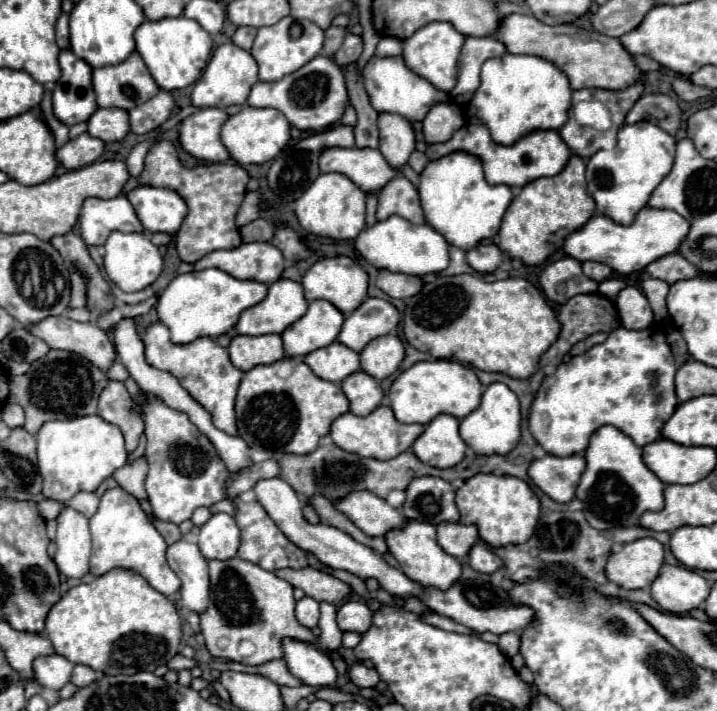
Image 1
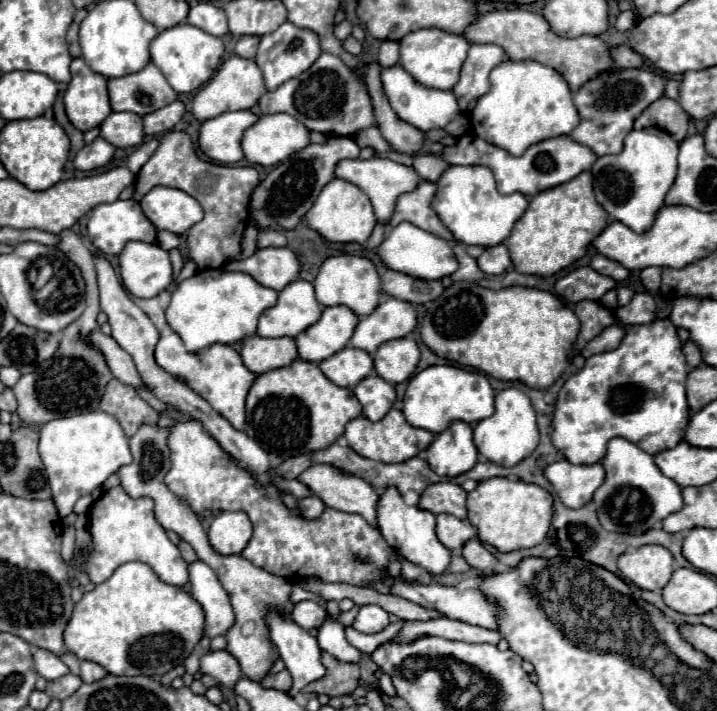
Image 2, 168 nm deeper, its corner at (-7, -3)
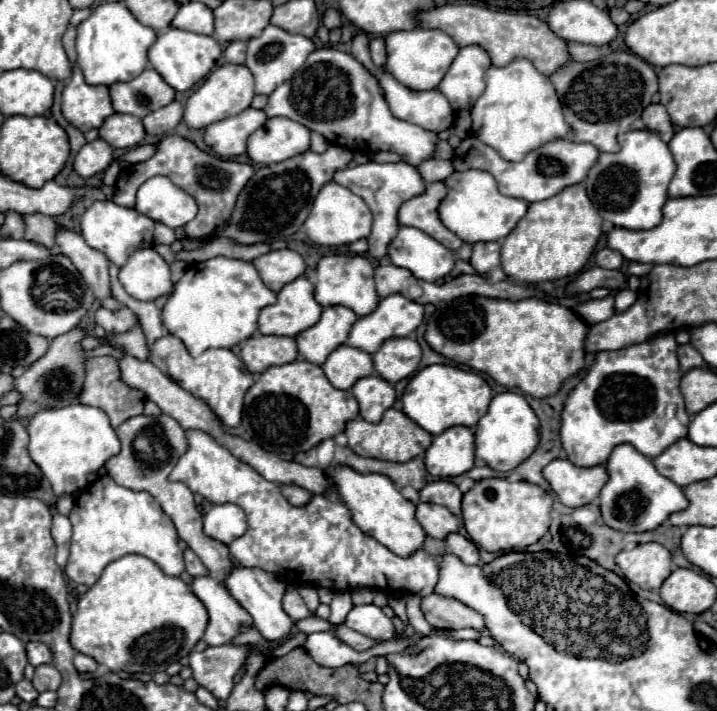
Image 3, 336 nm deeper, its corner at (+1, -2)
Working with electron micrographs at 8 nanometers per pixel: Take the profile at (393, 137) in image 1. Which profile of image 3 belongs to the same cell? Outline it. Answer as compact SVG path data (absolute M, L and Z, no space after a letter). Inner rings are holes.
M358 32L352 40L352 56L372 74L378 76L378 68L372 66L372 58L370 58L370 50L368 50L368 36L364 32Z

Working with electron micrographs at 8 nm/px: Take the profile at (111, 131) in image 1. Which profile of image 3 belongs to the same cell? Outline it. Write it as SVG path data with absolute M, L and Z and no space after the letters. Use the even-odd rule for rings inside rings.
M112 114L100 126L100 138L112 148L134 148L144 142L142 120L132 114Z

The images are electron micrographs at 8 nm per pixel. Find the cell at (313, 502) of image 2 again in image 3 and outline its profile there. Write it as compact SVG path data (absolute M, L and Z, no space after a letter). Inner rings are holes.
M288 484L288 486L282 486L282 494L288 498L288 502L292 502L292 506L306 506L312 498L312 494L300 486L294 486L294 484Z

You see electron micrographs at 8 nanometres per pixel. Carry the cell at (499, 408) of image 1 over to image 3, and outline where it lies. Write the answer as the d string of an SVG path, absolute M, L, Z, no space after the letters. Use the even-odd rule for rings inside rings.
M502 392L492 398L488 412L474 426L474 438L476 438L476 456L484 460L486 466L506 472L514 470L534 452L540 440L540 426L534 410L528 406L522 394Z

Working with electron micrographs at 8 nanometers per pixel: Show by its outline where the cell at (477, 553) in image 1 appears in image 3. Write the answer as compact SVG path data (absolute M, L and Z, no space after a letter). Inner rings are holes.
M448 534L448 538L444 542L446 542L446 550L450 554L458 556L464 564L480 564L478 548L466 536L462 536L462 534Z

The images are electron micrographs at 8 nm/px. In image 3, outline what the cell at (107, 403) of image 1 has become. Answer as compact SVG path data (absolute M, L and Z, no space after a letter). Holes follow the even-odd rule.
M100 356L100 358L88 358L86 360L84 392L78 396L78 402L104 410L114 428L118 428L128 418L138 416L138 414L144 412L144 394L140 394L140 390L134 390L134 388L120 382L120 378L118 378L118 362L112 356Z

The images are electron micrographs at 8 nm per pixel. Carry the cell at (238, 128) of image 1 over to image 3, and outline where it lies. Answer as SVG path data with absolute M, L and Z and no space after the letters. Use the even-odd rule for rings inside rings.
M284 116L268 118L260 130L248 138L248 158L256 164L288 160L310 148L310 130Z

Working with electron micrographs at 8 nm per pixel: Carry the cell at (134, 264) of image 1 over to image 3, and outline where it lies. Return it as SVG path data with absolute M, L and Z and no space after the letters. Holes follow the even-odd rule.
M142 248L136 250L128 256L128 262L120 268L118 274L124 290L136 298L136 300L156 300L162 294L170 294L172 292L172 280L170 280L170 268L166 264L166 260L154 250L154 248Z

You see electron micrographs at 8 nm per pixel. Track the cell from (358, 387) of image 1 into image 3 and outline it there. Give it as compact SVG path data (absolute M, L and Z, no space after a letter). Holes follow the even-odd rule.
M380 376L360 378L352 386L352 394L360 404L360 416L366 422L380 422L382 414L394 404L396 394L390 382Z

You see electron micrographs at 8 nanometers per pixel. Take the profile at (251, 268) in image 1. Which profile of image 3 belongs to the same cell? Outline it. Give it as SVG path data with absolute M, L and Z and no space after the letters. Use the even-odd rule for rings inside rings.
M288 248L262 254L262 256L254 258L252 264L256 266L262 282L274 292L280 292L280 288L284 284L296 280L306 270L302 256Z

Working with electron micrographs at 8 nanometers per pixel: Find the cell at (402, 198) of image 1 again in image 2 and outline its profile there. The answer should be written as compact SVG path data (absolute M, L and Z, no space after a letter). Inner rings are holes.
M420 181L420 185L414 191L400 195L390 225L396 227L408 221L424 231L432 231L434 235L440 235L446 241L454 241L454 235L444 227L444 223L438 219L438 215L432 209L432 199L436 195L436 189L438 189L436 183Z

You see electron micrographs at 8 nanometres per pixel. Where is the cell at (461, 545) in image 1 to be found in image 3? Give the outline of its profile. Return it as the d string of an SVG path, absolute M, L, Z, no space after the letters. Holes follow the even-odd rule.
M418 504L416 520L424 528L424 532L436 540L444 540L448 534L458 532L460 528L460 520L444 506L436 506L436 504Z

